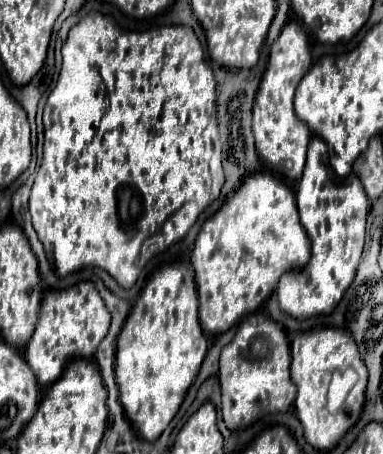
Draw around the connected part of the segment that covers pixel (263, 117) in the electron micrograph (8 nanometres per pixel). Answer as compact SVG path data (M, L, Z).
M289 21L283 27L277 41L271 45L267 69L263 73L253 105L253 137L257 153L273 171L289 179L301 177L305 167L305 151L311 139L309 127L293 111L295 89L301 77L307 73L309 65L311 65L311 55L307 45L307 31L303 29L303 25Z

